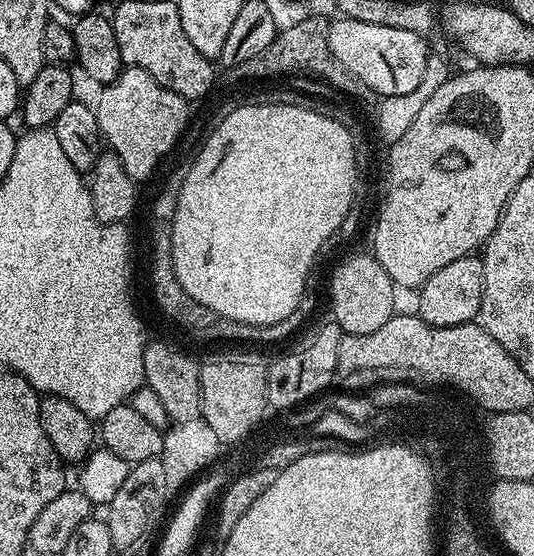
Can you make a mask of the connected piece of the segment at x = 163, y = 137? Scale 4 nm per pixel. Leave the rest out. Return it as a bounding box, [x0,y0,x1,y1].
[95,67,190,183]

